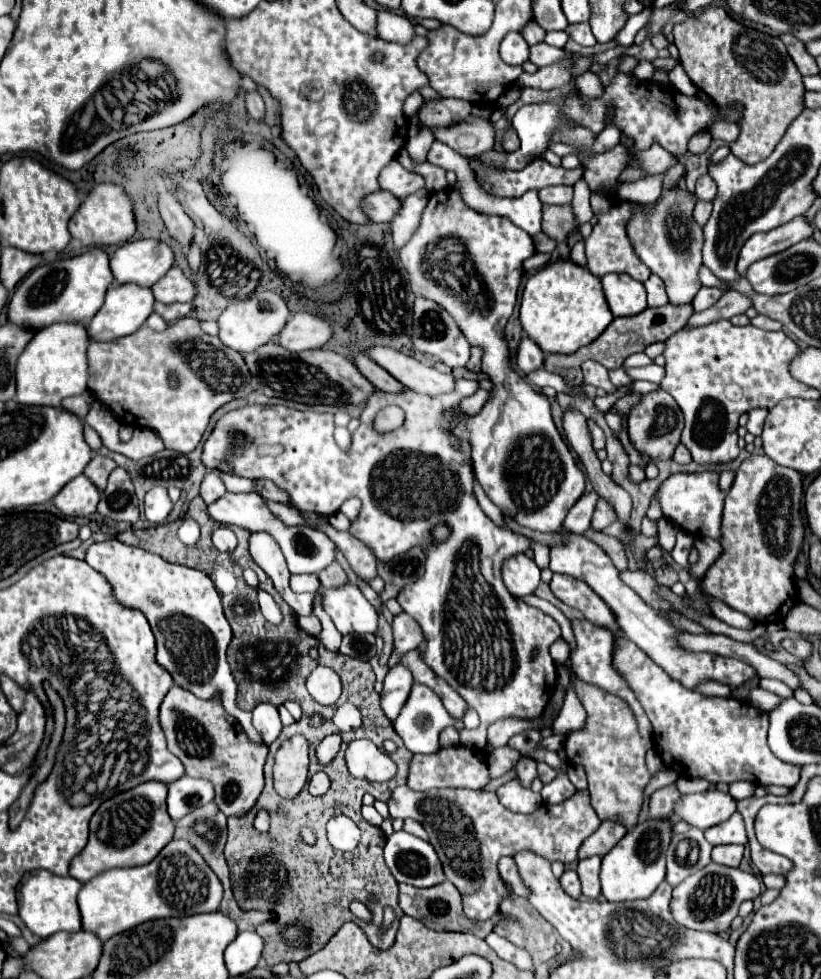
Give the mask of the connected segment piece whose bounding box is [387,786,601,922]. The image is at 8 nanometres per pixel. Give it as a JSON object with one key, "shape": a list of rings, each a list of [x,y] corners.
{"shape":[[[407,786],[393,790],[387,802],[391,818],[415,818],[429,834],[429,842],[435,848],[445,878],[459,890],[463,898],[463,910],[471,920],[491,920],[505,898],[511,898],[511,886],[499,880],[499,858],[515,856],[519,850],[533,850],[549,860],[573,862],[577,860],[579,844],[599,826],[587,790],[579,790],[571,800],[563,804],[543,804],[533,814],[515,814],[499,802],[495,792],[487,790],[429,790],[413,792]]]}

